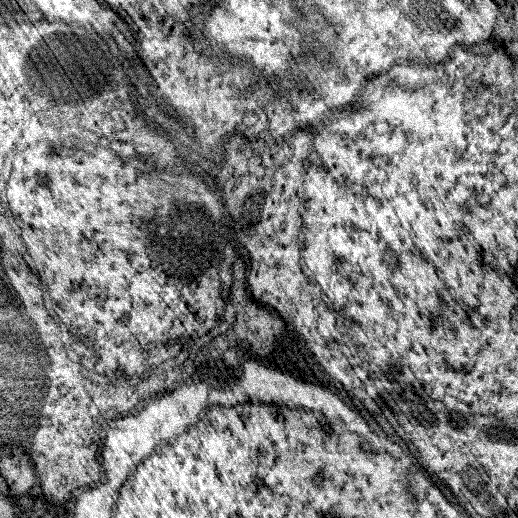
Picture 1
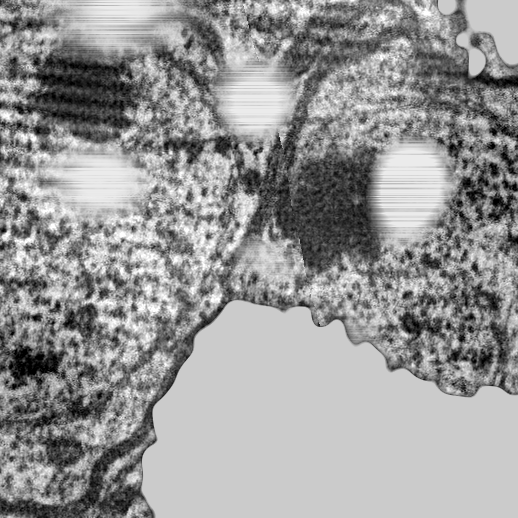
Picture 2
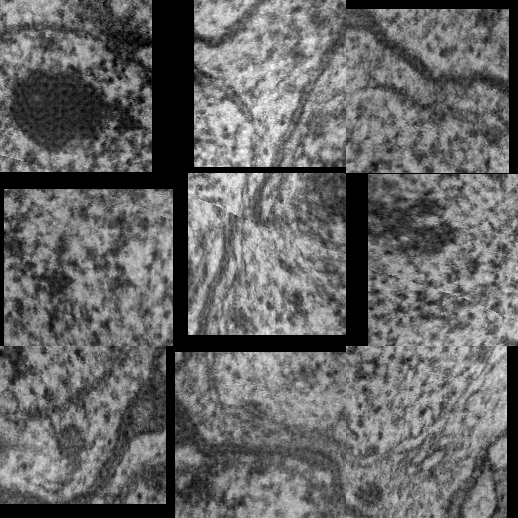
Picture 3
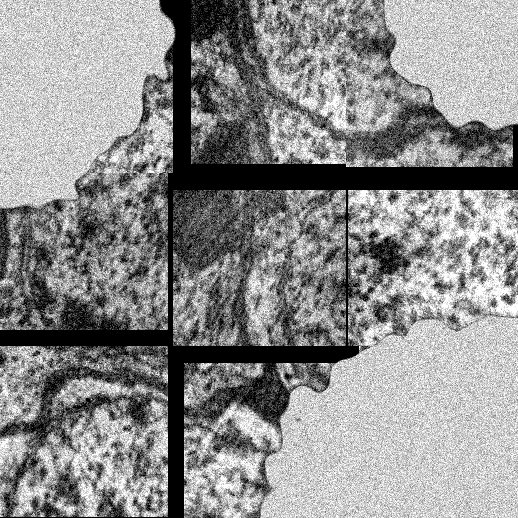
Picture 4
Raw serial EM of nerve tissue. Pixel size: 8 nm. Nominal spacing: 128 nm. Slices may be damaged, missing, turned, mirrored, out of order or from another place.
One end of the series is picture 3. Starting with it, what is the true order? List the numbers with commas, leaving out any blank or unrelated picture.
3, 2, 4, 1

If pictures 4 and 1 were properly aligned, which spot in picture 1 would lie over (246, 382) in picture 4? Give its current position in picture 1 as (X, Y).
(277, 351)

